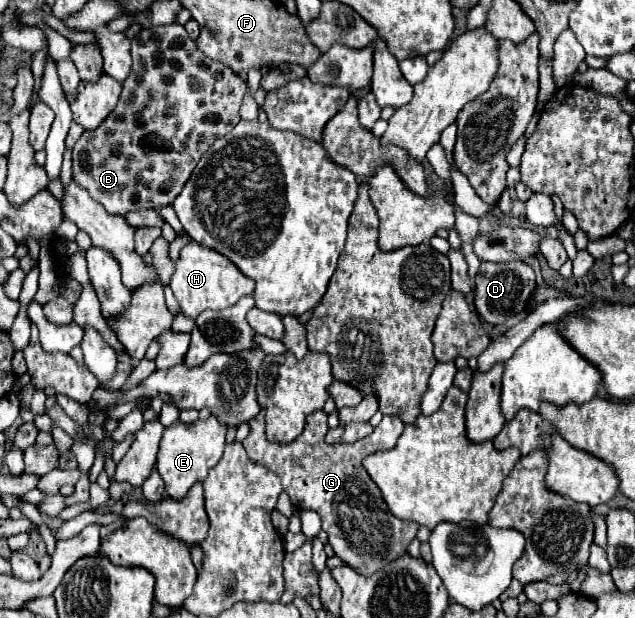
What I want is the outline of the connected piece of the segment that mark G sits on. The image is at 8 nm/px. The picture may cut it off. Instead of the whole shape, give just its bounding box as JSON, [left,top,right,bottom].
[243,410,419,576]

